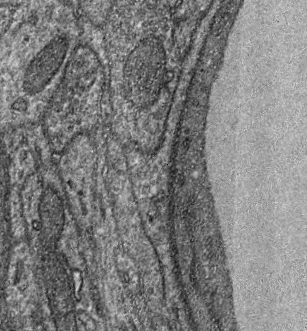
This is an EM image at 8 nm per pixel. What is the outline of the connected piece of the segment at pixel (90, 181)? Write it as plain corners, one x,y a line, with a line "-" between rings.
77,134
67,145
64,151
56,156
56,168
63,183
70,212
80,230
91,230
94,215
94,169
95,169
95,150
90,134

